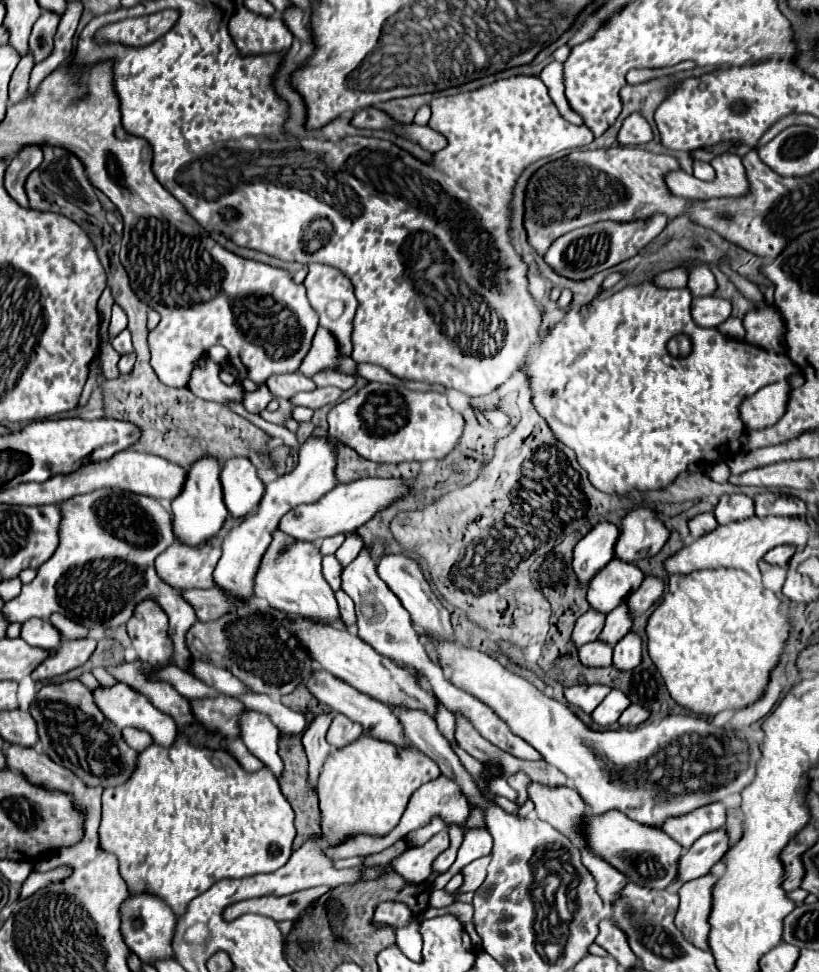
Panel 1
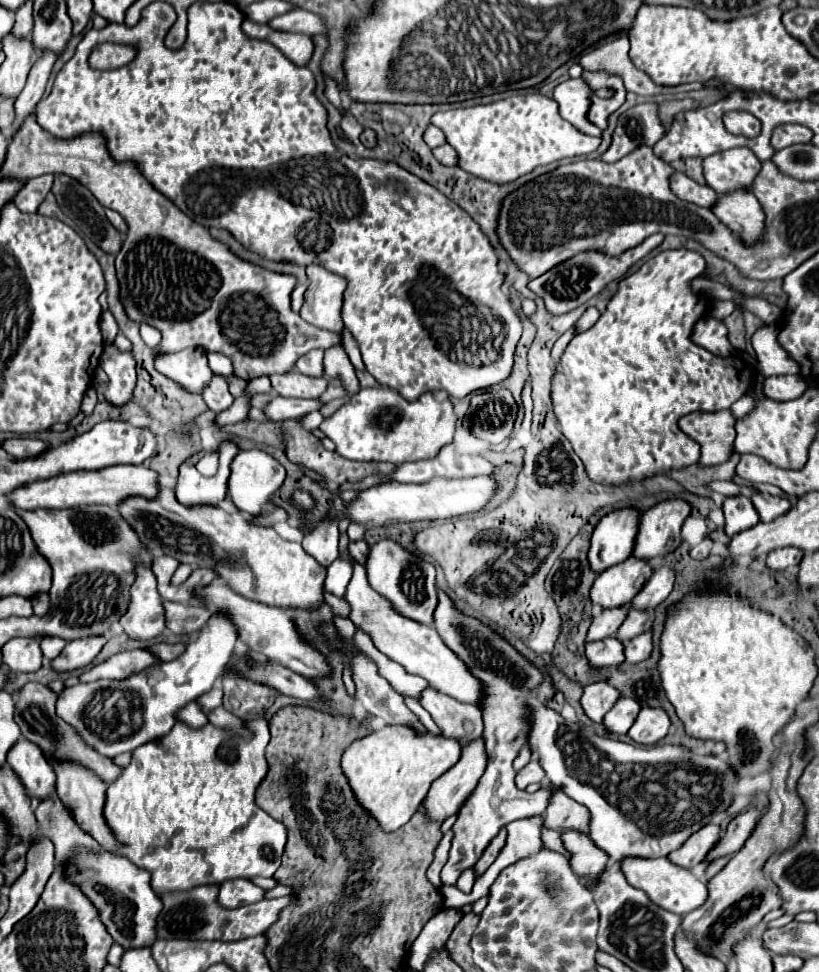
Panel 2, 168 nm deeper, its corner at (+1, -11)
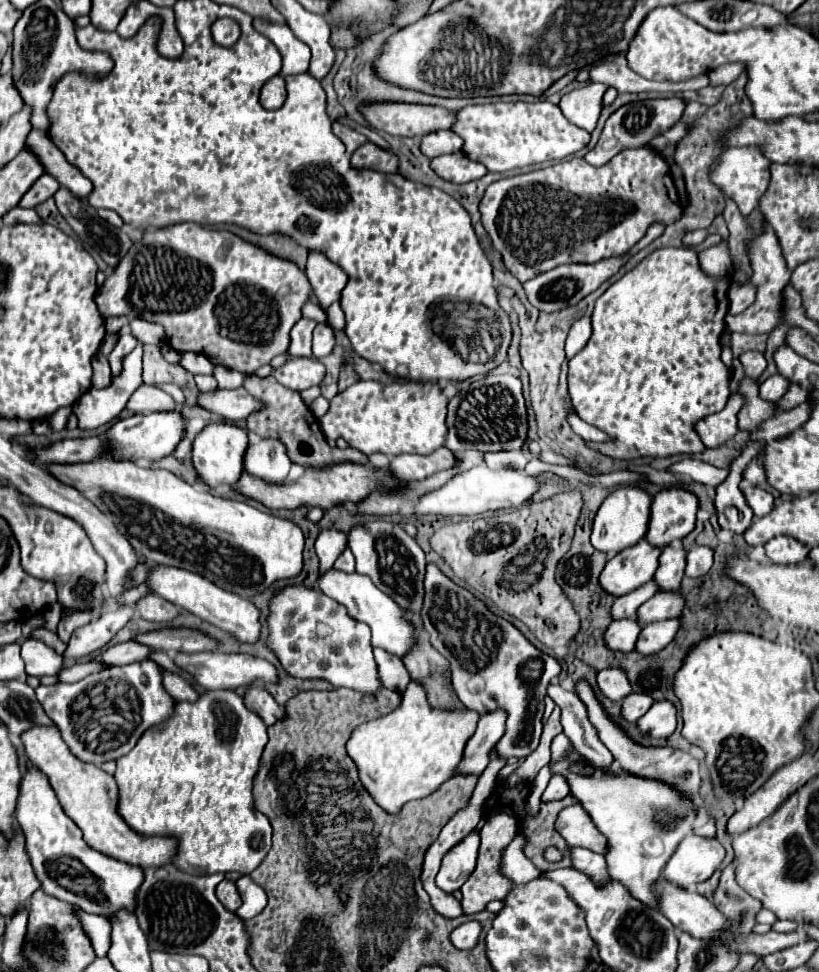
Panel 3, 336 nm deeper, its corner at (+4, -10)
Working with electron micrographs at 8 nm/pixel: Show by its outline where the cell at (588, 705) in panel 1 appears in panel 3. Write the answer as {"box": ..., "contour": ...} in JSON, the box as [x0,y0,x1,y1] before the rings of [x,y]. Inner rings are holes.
{"box":[598,668,630,700],"contour":[[[606,668],[598,672],[598,684],[602,688],[602,692],[610,698],[610,700],[624,700],[630,692],[630,680],[626,678],[626,672],[622,668]]]}

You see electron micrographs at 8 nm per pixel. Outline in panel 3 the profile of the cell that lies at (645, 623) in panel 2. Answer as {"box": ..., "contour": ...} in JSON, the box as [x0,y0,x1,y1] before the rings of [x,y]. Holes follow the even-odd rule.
{"box":[638,592,684,626],"contour":[[[658,592],[642,608],[638,608],[638,622],[642,626],[658,620],[680,618],[684,608],[684,598],[678,592]]]}

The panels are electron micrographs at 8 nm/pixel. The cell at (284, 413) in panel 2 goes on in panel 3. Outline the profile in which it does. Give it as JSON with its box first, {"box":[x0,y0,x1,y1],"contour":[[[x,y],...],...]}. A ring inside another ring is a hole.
{"box":[196,386,262,420],"contour":[[[244,386],[226,390],[226,388],[216,388],[210,392],[198,392],[196,404],[202,406],[204,410],[218,414],[226,420],[244,420],[248,418],[250,412],[262,408],[262,404],[248,394]]]}

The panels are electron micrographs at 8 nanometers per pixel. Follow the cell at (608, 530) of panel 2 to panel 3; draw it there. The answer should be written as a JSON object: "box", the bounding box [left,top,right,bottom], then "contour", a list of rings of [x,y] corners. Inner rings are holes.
{"box":[592,486,650,556],"contour":[[[622,486],[616,488],[606,502],[596,512],[594,526],[592,526],[592,546],[600,552],[606,552],[610,556],[622,552],[628,546],[634,546],[638,540],[644,538],[648,530],[648,516],[650,516],[650,494],[644,492],[638,486]]]}

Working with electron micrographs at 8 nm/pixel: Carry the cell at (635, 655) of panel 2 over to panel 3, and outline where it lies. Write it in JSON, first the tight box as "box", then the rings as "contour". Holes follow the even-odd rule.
{"box":[636,620,680,654],"contour":[[[680,620],[652,622],[652,624],[642,628],[636,650],[642,652],[642,654],[656,654],[658,650],[666,648],[674,640],[678,630],[680,630]]]}

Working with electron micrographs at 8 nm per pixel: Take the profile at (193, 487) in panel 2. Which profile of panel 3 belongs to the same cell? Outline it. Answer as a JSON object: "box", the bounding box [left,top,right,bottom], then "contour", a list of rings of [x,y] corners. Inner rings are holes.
{"box":[192,422,248,486],"contour":[[[220,422],[220,424],[208,424],[200,434],[196,434],[192,444],[192,464],[196,472],[208,482],[208,486],[216,484],[236,484],[238,476],[242,474],[242,458],[248,448],[248,432],[236,424]]]}

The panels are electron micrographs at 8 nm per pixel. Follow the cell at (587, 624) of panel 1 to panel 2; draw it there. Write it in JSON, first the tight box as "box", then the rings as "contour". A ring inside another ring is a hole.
{"box":[587,607,627,643],"contour":[[[617,607],[617,609],[603,609],[593,617],[593,623],[587,631],[587,643],[593,643],[597,639],[605,639],[609,635],[615,635],[617,627],[623,623],[627,613],[627,607]]]}

